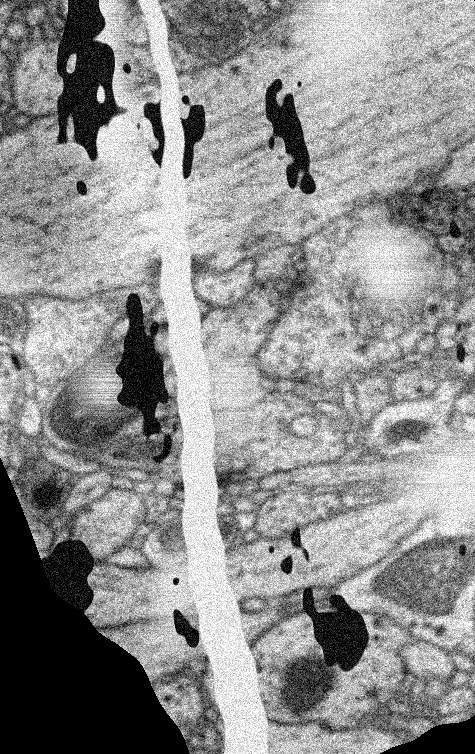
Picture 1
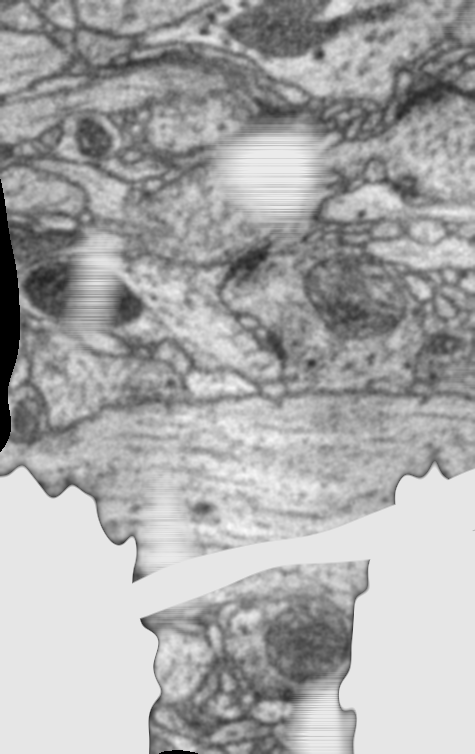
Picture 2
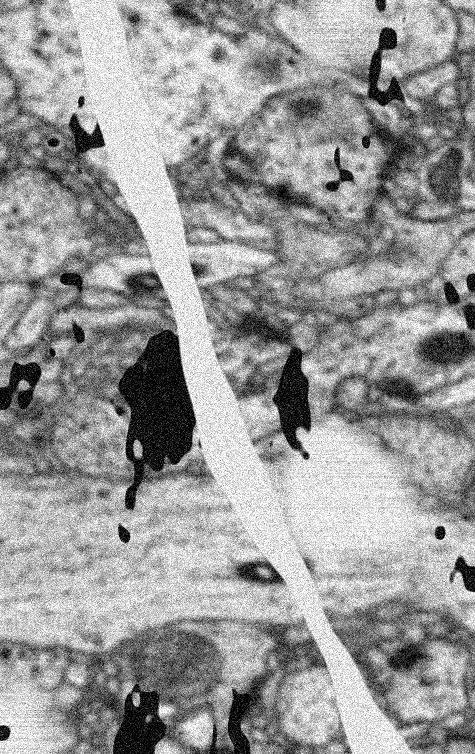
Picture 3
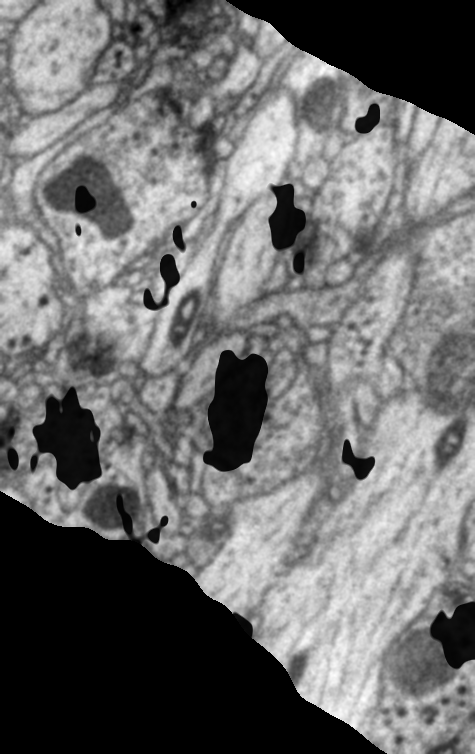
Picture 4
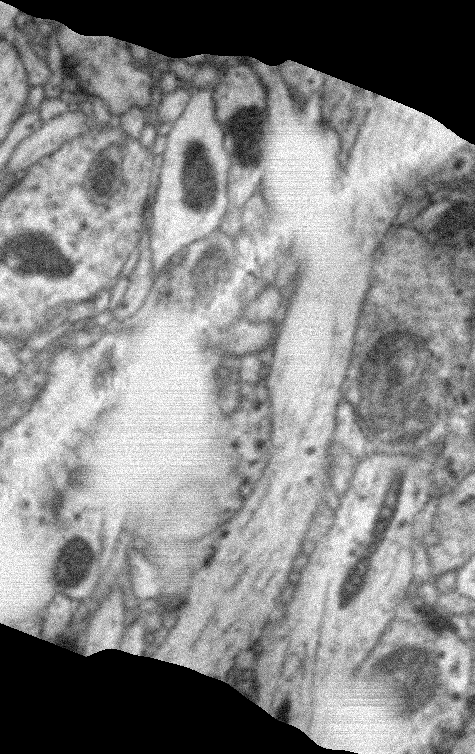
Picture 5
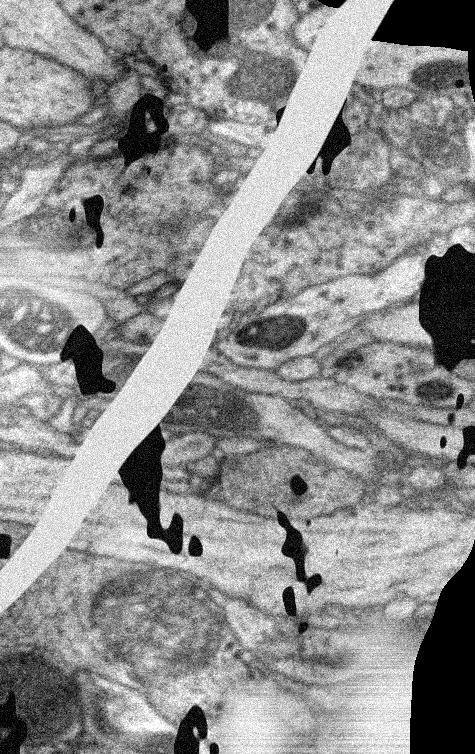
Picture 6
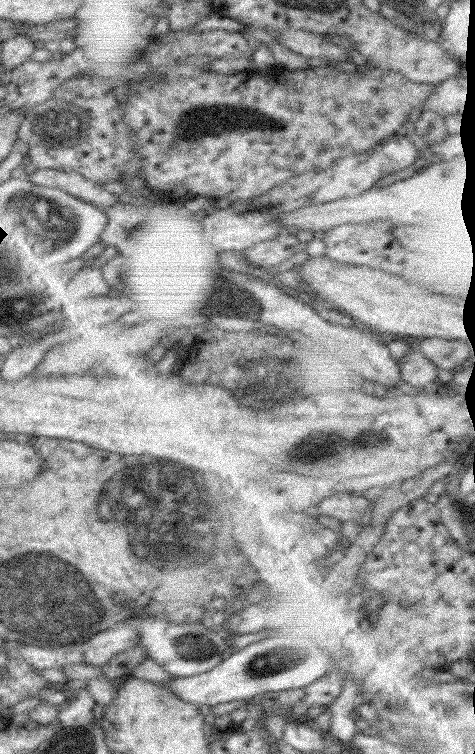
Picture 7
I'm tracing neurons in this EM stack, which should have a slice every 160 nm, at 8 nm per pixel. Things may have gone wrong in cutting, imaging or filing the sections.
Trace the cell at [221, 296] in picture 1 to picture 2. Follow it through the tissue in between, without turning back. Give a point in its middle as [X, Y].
[208, 386]

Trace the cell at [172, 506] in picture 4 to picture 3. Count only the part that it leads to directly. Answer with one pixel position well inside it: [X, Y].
[33, 323]

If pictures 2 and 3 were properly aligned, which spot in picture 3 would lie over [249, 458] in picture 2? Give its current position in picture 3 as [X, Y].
[230, 517]

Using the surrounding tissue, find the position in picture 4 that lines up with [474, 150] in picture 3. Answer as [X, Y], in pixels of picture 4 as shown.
[201, 49]

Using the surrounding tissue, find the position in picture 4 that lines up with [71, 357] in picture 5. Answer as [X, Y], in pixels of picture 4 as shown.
[119, 307]

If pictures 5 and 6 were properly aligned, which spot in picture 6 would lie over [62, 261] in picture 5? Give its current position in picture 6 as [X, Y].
[160, 228]

